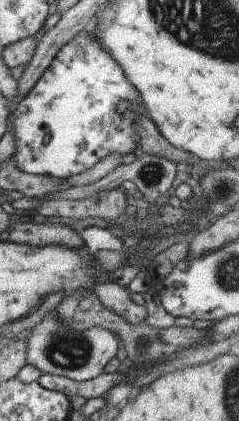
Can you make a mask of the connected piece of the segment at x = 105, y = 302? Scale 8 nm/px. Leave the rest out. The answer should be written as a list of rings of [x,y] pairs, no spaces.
[[[102,282],[100,285],[94,285],[92,291],[96,293],[96,297],[106,309],[118,314],[130,324],[140,324],[146,315],[144,307],[137,306],[130,300],[129,293],[122,282]]]

